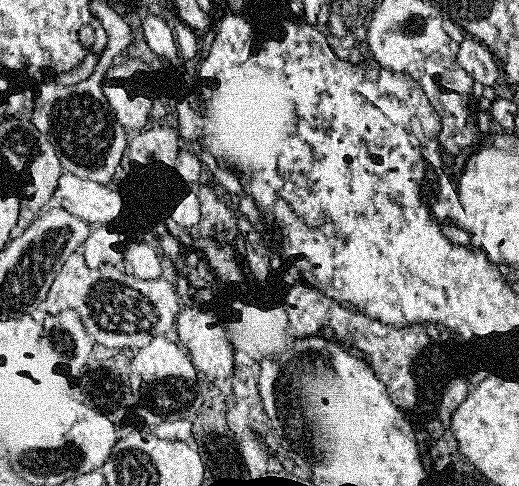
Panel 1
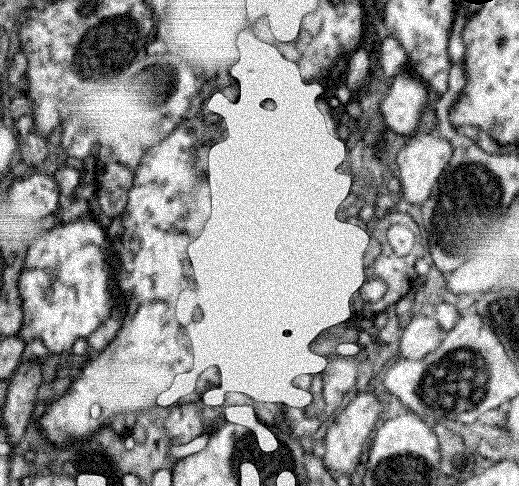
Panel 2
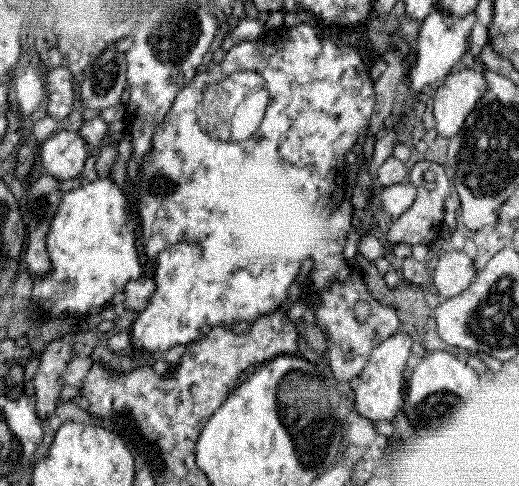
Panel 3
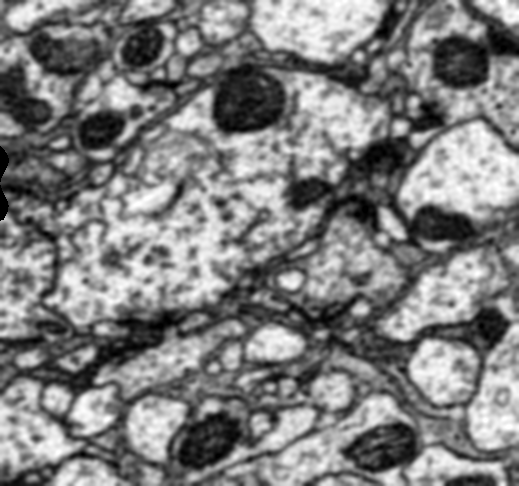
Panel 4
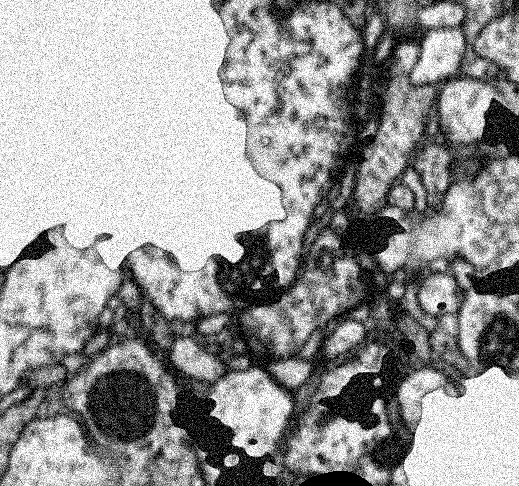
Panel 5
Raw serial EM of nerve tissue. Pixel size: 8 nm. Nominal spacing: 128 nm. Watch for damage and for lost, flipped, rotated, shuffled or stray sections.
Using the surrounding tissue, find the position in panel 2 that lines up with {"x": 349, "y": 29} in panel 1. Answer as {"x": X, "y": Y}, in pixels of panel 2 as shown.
{"x": 213, "y": 87}

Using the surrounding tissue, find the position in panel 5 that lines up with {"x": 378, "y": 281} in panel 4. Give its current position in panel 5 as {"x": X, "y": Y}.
{"x": 330, "y": 346}

